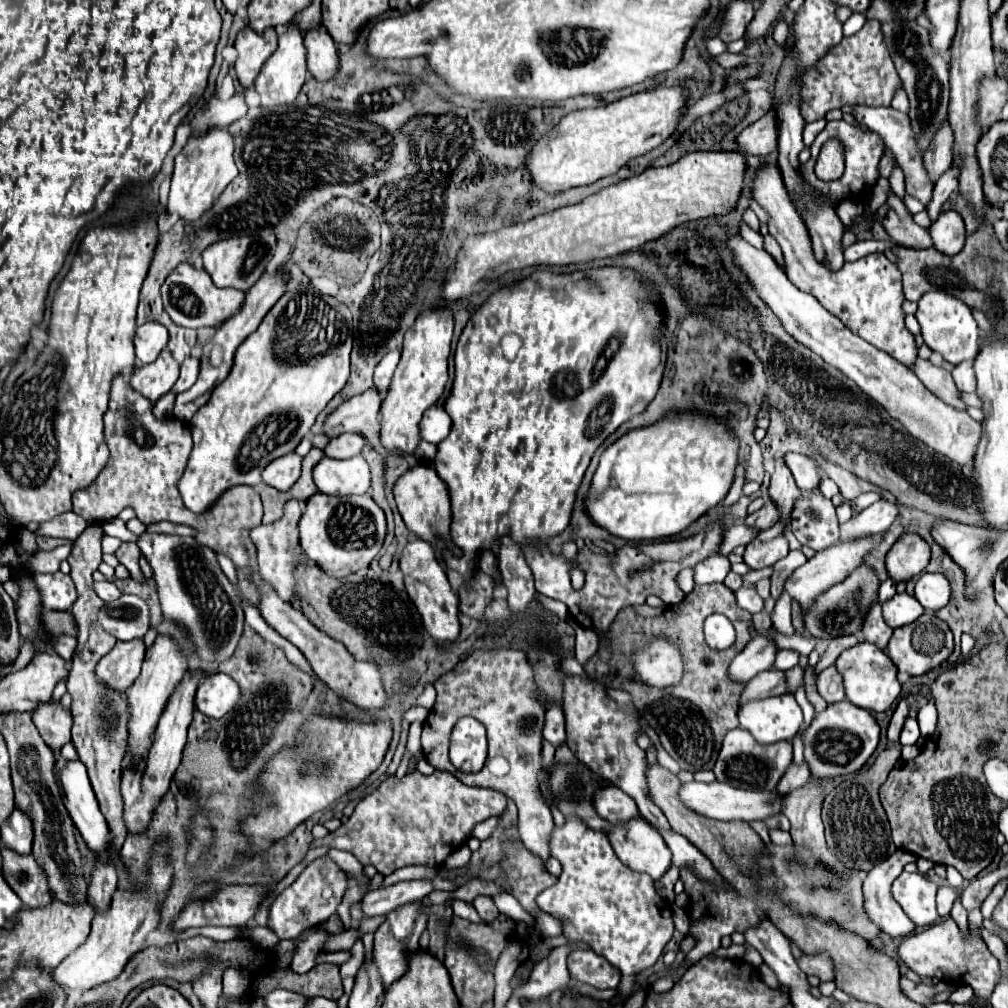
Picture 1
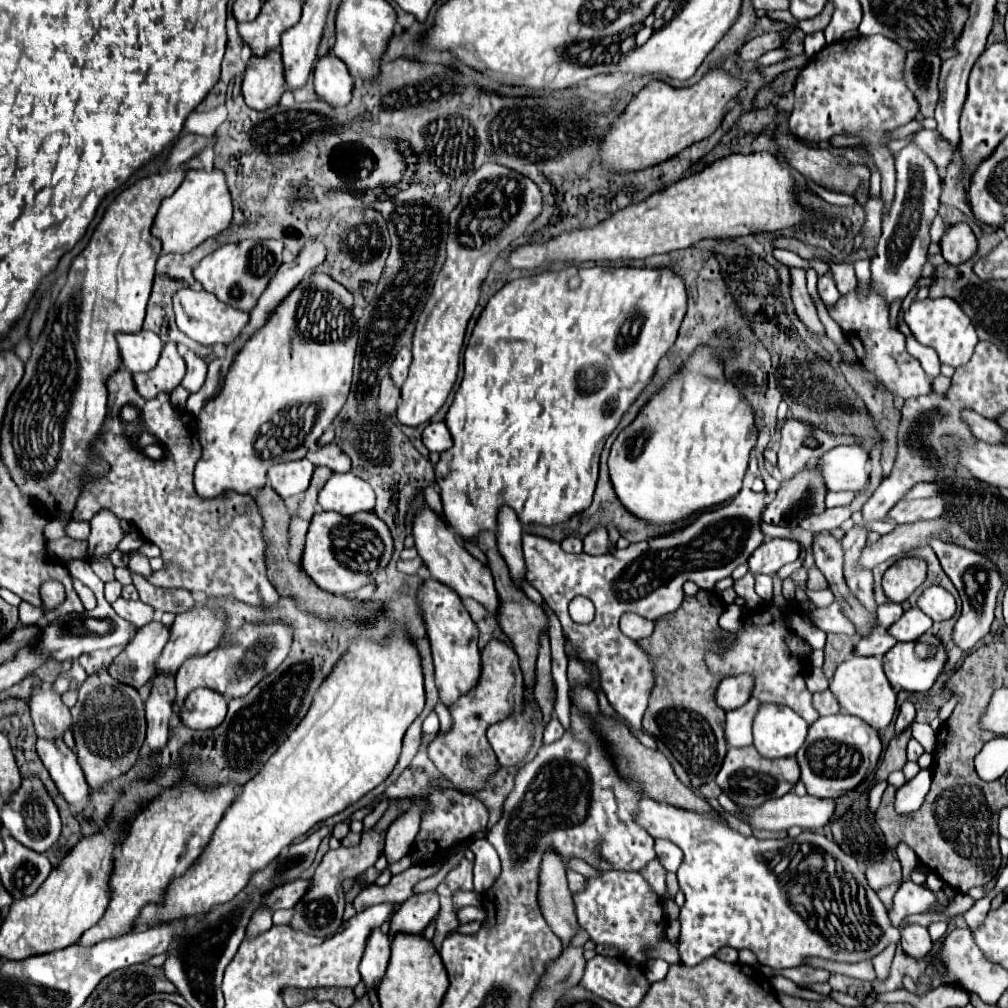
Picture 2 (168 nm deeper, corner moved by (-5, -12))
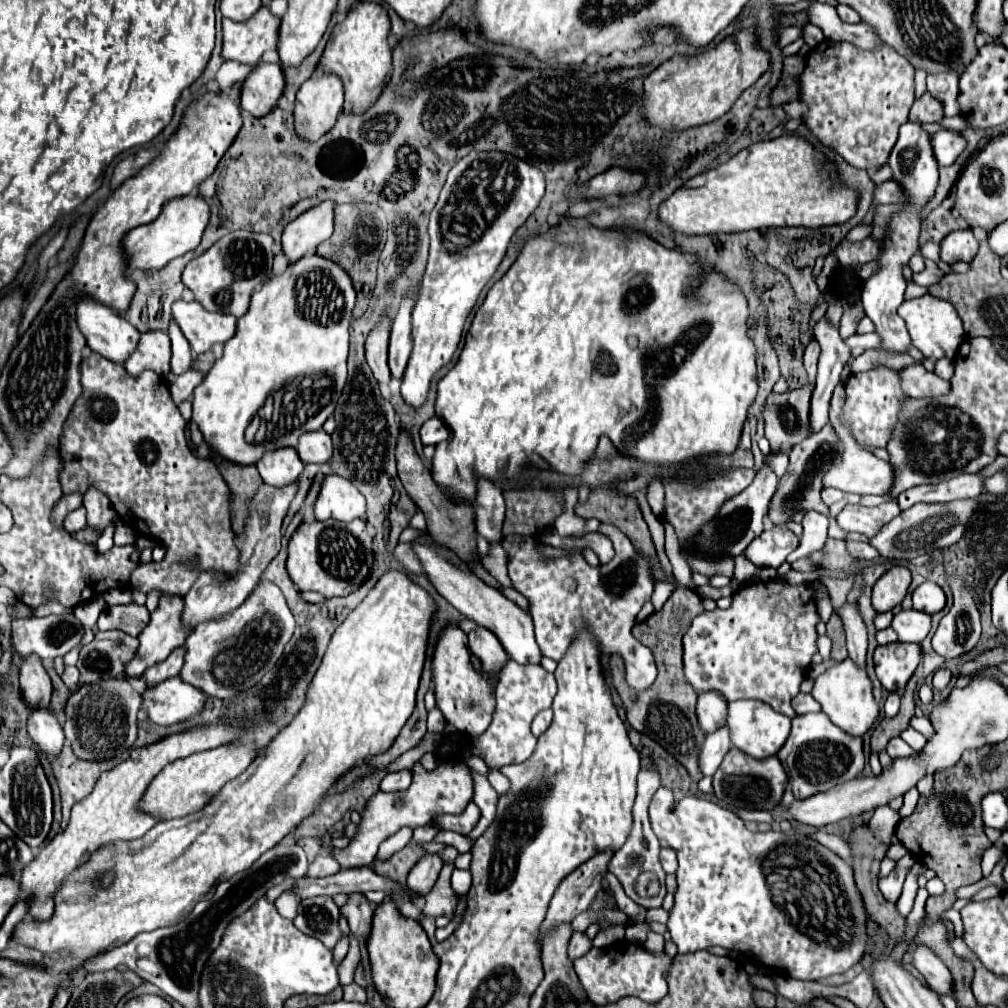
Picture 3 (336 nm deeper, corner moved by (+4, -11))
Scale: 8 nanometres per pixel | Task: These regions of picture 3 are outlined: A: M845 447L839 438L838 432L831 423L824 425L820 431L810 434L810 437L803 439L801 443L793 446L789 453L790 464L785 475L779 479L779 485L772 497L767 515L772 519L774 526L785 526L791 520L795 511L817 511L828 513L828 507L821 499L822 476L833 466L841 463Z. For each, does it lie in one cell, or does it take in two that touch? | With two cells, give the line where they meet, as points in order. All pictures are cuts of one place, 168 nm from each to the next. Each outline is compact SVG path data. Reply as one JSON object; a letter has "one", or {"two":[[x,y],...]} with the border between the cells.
{"A":"one"}

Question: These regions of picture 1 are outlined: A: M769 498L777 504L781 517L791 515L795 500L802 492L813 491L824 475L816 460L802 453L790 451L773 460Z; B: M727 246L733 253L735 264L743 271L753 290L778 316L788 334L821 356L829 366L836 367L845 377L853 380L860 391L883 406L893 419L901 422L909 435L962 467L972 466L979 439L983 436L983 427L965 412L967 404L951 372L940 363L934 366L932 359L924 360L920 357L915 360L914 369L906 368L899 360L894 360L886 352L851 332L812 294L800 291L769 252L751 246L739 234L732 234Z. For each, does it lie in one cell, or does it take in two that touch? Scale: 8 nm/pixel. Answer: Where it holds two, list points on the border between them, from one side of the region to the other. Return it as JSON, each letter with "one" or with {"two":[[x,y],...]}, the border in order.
{"A":{"two":[[784,456],[786,466],[793,475],[796,485],[802,491]]},"B":{"two":[[913,369],[915,375],[934,394],[949,405],[964,411]]}}

